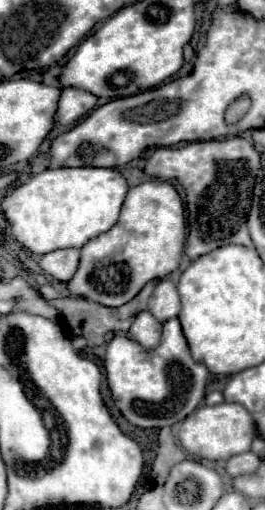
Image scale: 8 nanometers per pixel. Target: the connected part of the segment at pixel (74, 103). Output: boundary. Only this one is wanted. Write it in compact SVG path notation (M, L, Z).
M63 89L55 113L55 125L73 125L77 119L85 117L91 109L95 109L95 105L95 95L81 89Z

